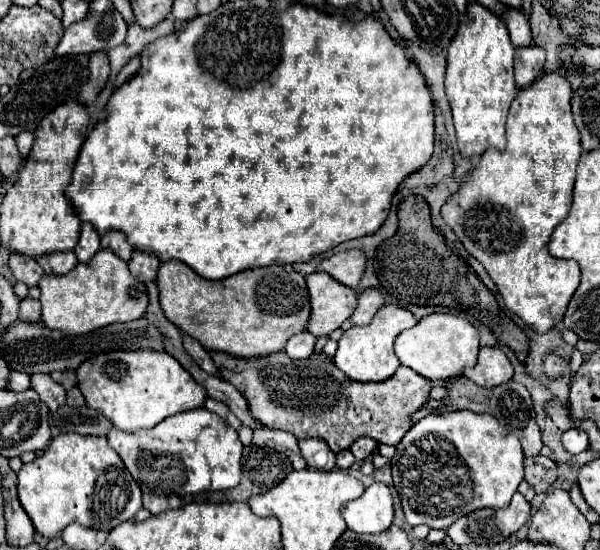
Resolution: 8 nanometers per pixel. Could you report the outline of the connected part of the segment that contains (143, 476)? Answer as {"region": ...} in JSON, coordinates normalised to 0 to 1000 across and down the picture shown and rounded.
{"region":[[[343,742],[280,756],[280,764],[250,782],[207,785],[183,778],[177,796],[203,829],[203,840],[237,895],[247,891],[267,902],[307,902],[340,891],[380,891],[400,876],[403,804],[390,778]]]}

